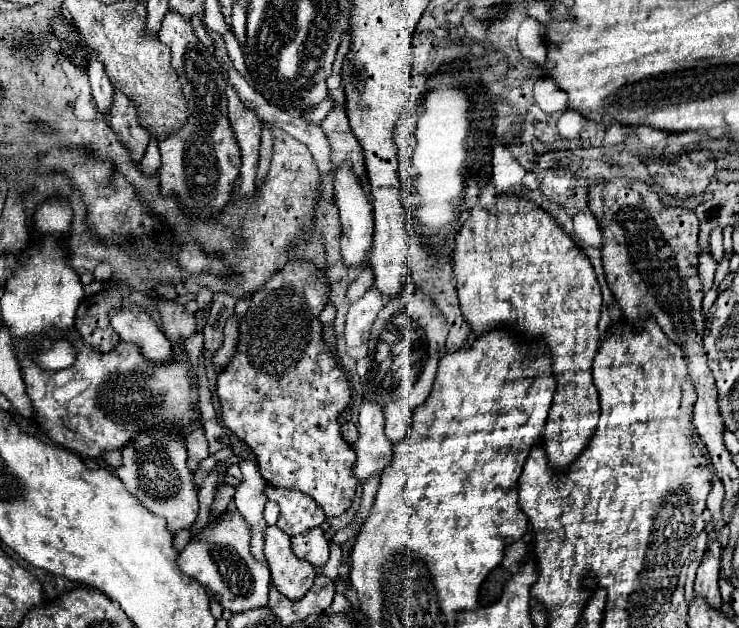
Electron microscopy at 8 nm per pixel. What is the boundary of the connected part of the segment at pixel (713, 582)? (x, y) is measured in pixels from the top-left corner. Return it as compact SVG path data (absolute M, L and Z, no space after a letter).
M711 541L709 553L699 565L697 579L695 579L695 595L703 597L707 605L711 605L715 611L721 611L721 605L723 605L721 593L719 593L719 553L721 553L721 543Z

